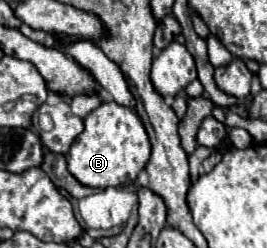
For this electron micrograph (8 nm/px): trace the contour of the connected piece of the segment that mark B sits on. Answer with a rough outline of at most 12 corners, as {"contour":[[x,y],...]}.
{"contour":[[117,102],[85,118],[67,154],[85,186],[137,180],[151,142]]}

